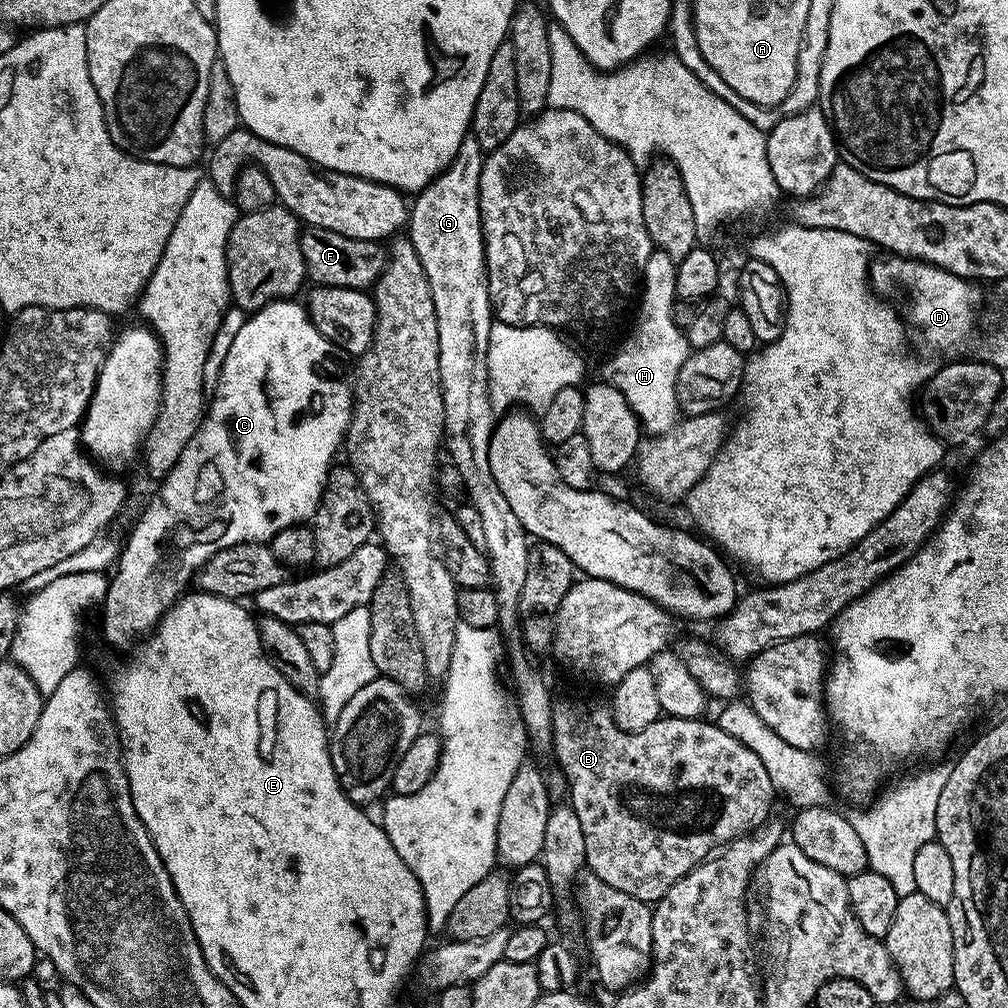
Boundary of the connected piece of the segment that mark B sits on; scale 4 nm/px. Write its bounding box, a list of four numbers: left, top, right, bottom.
[550,698,774,902]

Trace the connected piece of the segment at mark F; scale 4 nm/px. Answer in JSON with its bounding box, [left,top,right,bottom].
[300,227,386,289]

